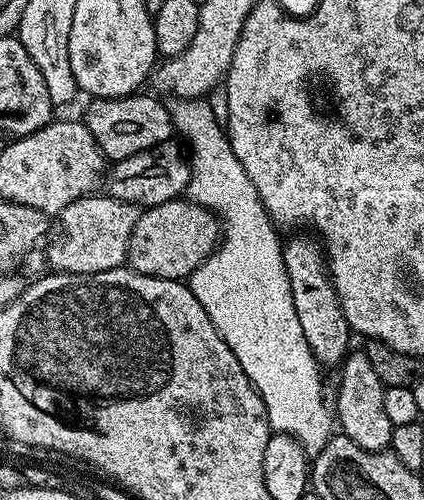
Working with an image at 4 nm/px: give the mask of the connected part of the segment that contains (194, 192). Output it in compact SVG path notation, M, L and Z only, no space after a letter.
M177 98L172 101L174 104L168 105L176 135L185 139L183 144L187 149L190 168L188 199L216 214L223 233L217 249L191 273L187 283L191 294L199 298L199 306L207 310L207 318L211 318L225 339L225 344L231 346L235 358L239 358L239 366L243 366L247 378L263 398L270 429L274 433L282 432L296 438L304 446L306 456L312 458L320 454L323 446L327 446L329 439L335 435L335 412L330 405L329 408L325 405L325 384L321 381L323 368L318 364L315 354L311 354L311 346L307 346L307 338L303 338L303 326L299 326L299 314L295 314L291 282L285 269L282 237L277 237L278 229L255 190L255 182L247 178L247 170L243 170L239 158L235 158L235 150L231 150L226 129L218 113L217 116L213 113L209 102L205 98Z

